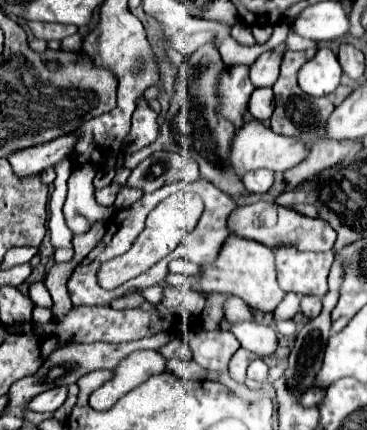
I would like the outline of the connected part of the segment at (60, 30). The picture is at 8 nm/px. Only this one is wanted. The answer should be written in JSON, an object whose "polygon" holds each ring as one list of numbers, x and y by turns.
{"polygon":[[28,22,30,30,34,32,36,38,42,40,62,40,70,34,74,34,78,28,76,26,68,26,68,24,46,24,46,22]]}

